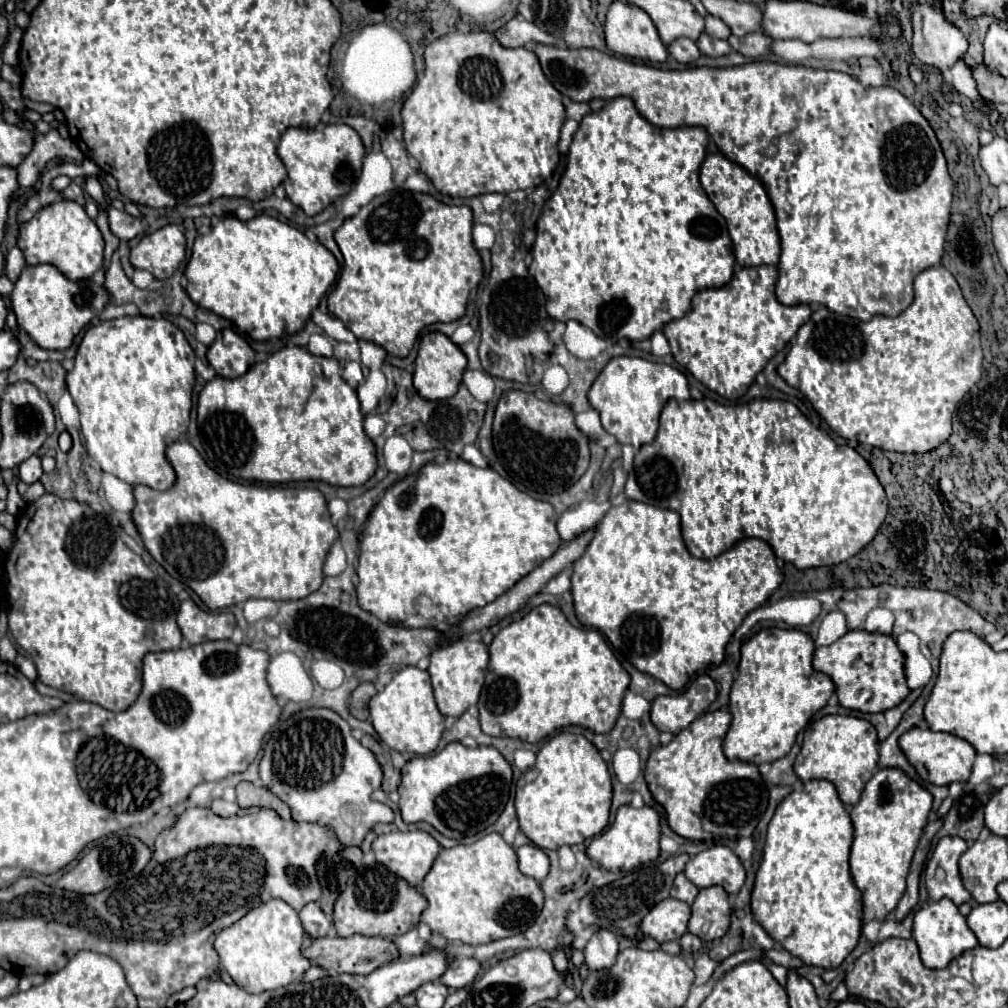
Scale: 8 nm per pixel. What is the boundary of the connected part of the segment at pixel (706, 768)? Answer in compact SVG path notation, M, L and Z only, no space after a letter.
M710 711L700 715L696 721L692 721L686 729L682 729L668 745L660 745L652 749L644 779L648 783L648 789L656 803L660 803L666 811L668 825L674 833L678 833L684 839L692 841L704 841L702 837L720 837L720 839L736 839L736 837L748 837L754 833L760 815L764 813L768 805L768 787L762 781L758 767L752 763L742 761L728 761L722 753L722 739L728 731L732 717L728 711Z

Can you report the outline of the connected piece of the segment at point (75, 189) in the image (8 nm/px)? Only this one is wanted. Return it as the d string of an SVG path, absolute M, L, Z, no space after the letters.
M72 181L64 191L62 191L62 199L68 199L68 201L76 201L80 205L86 205L86 199L84 199L84 193L82 189Z

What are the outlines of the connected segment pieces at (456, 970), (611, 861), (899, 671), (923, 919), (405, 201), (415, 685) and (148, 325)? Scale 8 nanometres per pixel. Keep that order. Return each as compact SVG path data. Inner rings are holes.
M458 957L450 963L450 969L440 977L440 981L446 987L462 989L476 981L476 977L480 975L480 969L482 969L482 965L474 957Z
M624 805L624 807L618 809L614 823L590 841L586 855L594 863L598 863L600 867L604 867L612 873L632 871L634 867L650 863L660 855L658 839L660 839L660 815L652 807L634 809L630 805Z
M862 629L848 631L836 643L818 647L812 665L834 681L840 705L852 711L882 713L898 705L910 693L904 677L904 657L894 639L880 633L866 633Z
M946 897L940 901L930 901L914 913L912 939L918 943L922 963L930 969L944 969L954 957L958 957L960 953L974 949L978 945L978 939L968 929L966 919L960 915L958 907Z
M392 189L384 195L378 195L376 199L372 199L368 205L364 205L354 217L346 219L336 231L334 231L334 241L338 243L342 255L344 255L344 267L342 267L342 273L338 277L338 283L336 287L332 289L332 293L328 295L328 311L330 315L334 315L336 319L340 319L346 329L350 329L356 339L364 339L364 341L372 341L376 345L380 345L382 349L386 349L388 355L394 355L394 357L406 357L414 345L414 341L418 339L420 331L426 327L426 325L432 325L432 323L450 323L450 321L456 321L460 319L464 313L466 313L466 303L468 303L468 297L470 297L470 291L472 287L476 287L482 279L482 261L480 261L480 255L478 251L474 249L472 245L472 211L470 207L456 207L456 205L444 205L444 203L438 203L432 195L426 195L426 193L410 193L410 191L398 191L398 189Z
M418 667L400 669L392 681L370 699L370 719L380 741L390 749L400 753L430 755L438 747L444 731L444 717L436 707L428 671L420 671Z
M126 315L102 321L84 333L74 357L74 369L66 375L66 385L80 411L86 451L98 461L102 471L112 473L130 485L148 485L152 489L172 487L176 475L166 461L164 449L188 429L192 387L196 381L195 360L196 355L184 333L168 319Z

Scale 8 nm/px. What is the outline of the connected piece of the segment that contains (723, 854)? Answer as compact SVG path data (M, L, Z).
M716 845L698 853L688 861L684 873L696 887L720 885L728 895L736 895L746 879L740 859L726 845Z

